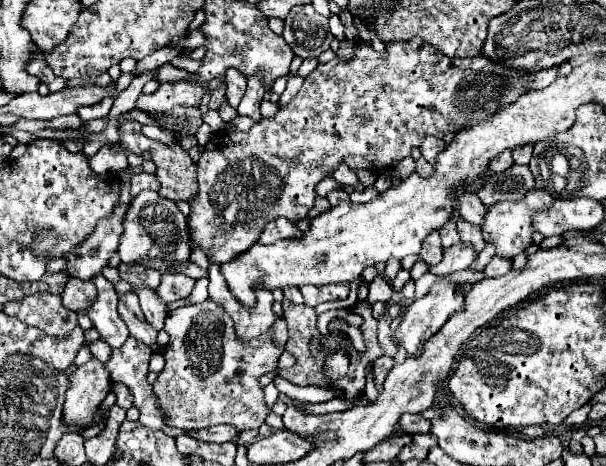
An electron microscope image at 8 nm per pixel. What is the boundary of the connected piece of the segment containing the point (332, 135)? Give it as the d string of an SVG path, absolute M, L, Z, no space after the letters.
M420 38L390 42L386 44L384 56L372 46L358 42L356 56L350 62L334 58L306 76L300 92L276 116L262 118L262 122L248 132L212 134L212 140L204 146L196 162L198 192L190 202L192 212L188 216L192 246L202 246L206 256L216 264L230 262L258 240L268 222L280 216L290 222L302 220L314 206L314 186L338 168L340 158L352 170L384 172L410 156L410 150L420 146L426 136L444 138L446 134L494 116L500 106L510 104L526 92L522 86L528 84L528 80L528 74L508 70L504 64L484 56L448 58Z

